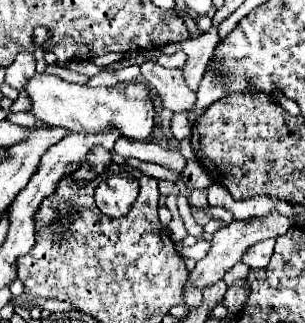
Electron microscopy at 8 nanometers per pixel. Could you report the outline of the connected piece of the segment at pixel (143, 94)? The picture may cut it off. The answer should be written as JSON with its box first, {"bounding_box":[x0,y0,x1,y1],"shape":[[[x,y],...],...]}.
{"bounding_box":[26,74,154,140],"shape":[[[36,74],[28,84],[26,92],[32,98],[32,114],[48,124],[60,126],[68,132],[106,132],[116,128],[120,136],[130,140],[150,140],[154,130],[154,106],[152,92],[142,82],[122,82],[112,88],[90,88],[64,82],[50,74]]]}

